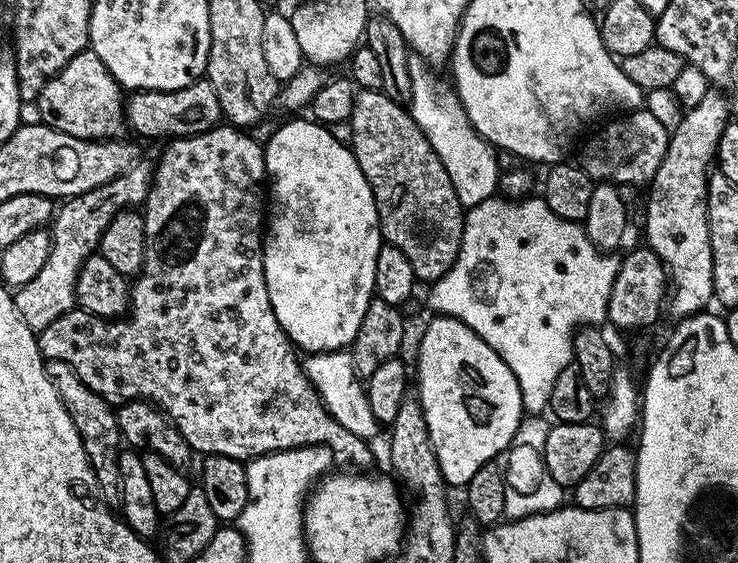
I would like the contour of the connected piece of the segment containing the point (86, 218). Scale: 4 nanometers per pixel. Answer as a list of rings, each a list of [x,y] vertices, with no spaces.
[[[137,162],[122,174],[118,174],[118,178],[81,196],[65,199],[61,208],[59,205],[50,224],[50,258],[46,258],[46,263],[42,265],[42,270],[38,270],[36,277],[30,278],[30,282],[26,282],[14,292],[18,314],[32,332],[38,334],[46,330],[50,322],[73,311],[76,303],[76,279],[85,258],[99,249],[104,228],[110,226],[118,213],[143,205],[148,198],[148,191],[152,189],[153,175],[154,168],[151,163],[148,165]]]

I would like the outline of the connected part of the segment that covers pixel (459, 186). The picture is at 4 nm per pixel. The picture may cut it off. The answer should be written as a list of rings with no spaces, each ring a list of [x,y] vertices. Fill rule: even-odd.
[[[415,54],[409,55],[410,66],[410,98],[407,109],[414,122],[426,134],[430,146],[434,146],[434,154],[442,158],[442,166],[446,166],[446,174],[450,174],[450,182],[454,182],[454,190],[465,209],[473,208],[478,202],[497,195],[502,167],[496,161],[497,149],[484,137],[477,134],[472,127],[459,99],[451,91],[443,92],[436,81],[433,69],[427,60]]]

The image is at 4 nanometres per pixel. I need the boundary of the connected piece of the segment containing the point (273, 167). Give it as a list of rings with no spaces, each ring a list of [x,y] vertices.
[[[292,118],[289,124],[284,124],[276,133],[273,134],[269,140],[266,140],[266,147],[264,150],[264,171],[267,179],[270,181],[270,207],[266,212],[266,235],[264,236],[264,273],[266,274],[266,290],[270,290],[270,306],[274,306],[274,314],[278,318],[278,322],[282,326],[282,330],[288,335],[289,340],[297,349],[303,350],[305,353],[315,354],[318,352],[338,352],[347,349],[351,345],[352,339],[358,334],[358,326],[362,326],[362,318],[366,314],[368,304],[374,299],[374,293],[376,287],[374,286],[374,266],[378,262],[378,250],[382,243],[382,237],[380,229],[378,227],[378,221],[376,218],[376,203],[374,202],[374,194],[370,190],[370,186],[366,182],[366,178],[362,174],[362,170],[358,166],[358,162],[354,158],[351,147],[347,144],[343,144],[340,141],[336,141],[334,137],[330,136],[327,127],[323,124],[317,124],[311,119],[305,118],[305,120],[296,120],[300,118]]]

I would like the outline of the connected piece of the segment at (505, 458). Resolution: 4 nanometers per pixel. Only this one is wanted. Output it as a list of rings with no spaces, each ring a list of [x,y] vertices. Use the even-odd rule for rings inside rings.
[[[532,414],[521,421],[510,446],[500,456],[503,470],[503,480],[506,482],[506,510],[507,519],[520,519],[533,516],[536,513],[552,512],[563,505],[565,489],[554,481],[545,466],[544,454],[546,438],[549,437],[551,423],[540,414]]]

